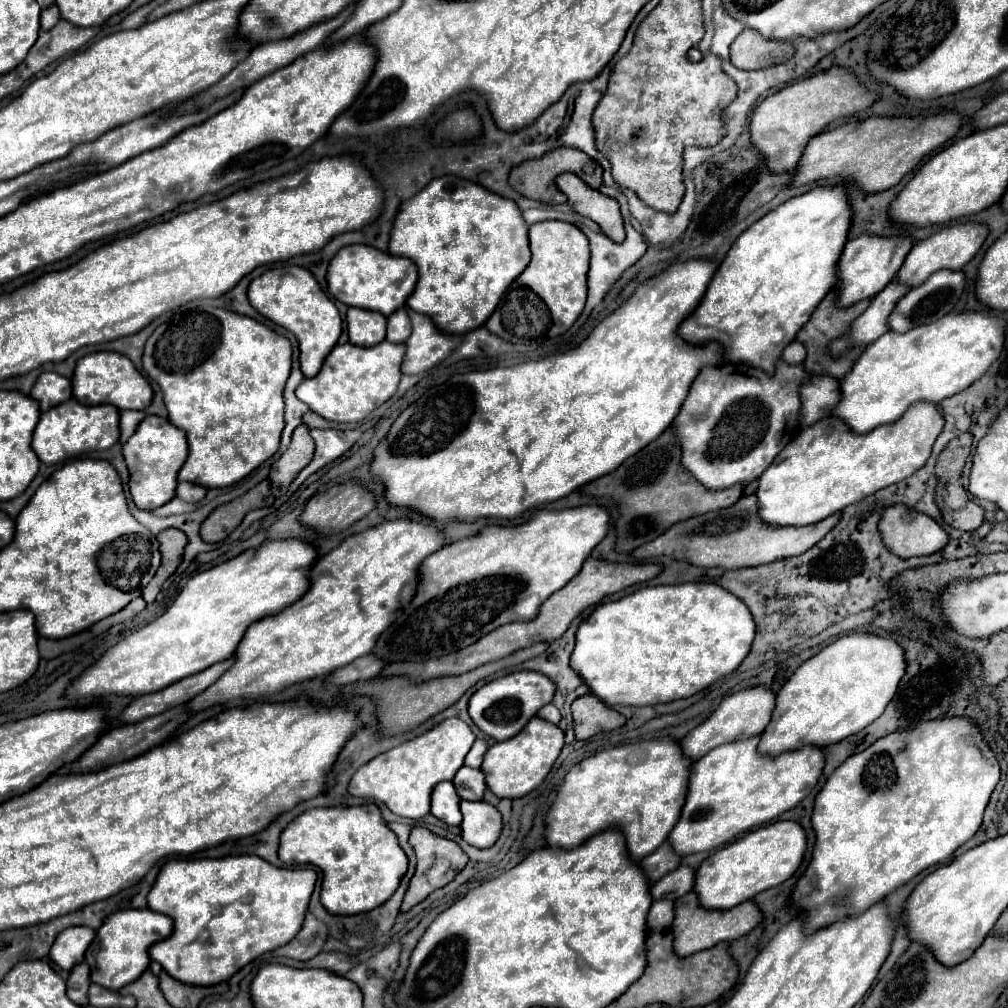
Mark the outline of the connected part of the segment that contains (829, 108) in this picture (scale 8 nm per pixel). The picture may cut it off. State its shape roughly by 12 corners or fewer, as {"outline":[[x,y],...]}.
{"outline":[[830,68],[756,106],[750,142],[774,174],[812,136],[870,108],[852,72]]}

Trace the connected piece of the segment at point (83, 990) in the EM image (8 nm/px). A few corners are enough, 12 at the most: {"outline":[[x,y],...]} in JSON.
{"outline":[[76,964],[68,976],[68,998],[88,1004],[90,970]]}

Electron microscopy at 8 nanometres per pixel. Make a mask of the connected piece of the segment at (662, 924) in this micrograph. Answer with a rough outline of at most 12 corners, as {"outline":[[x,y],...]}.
{"outline":[[654,902],[648,926],[664,932],[672,924],[672,902]]}

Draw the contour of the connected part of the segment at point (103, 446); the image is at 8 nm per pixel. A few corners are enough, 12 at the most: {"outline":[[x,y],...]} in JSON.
{"outline":[[76,398],[40,416],[32,448],[56,464],[120,440],[120,410]]}

